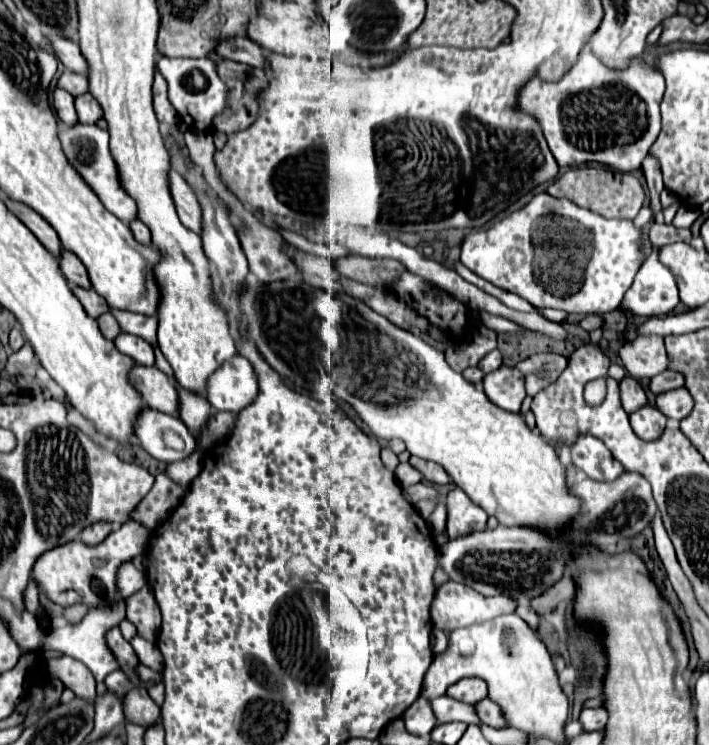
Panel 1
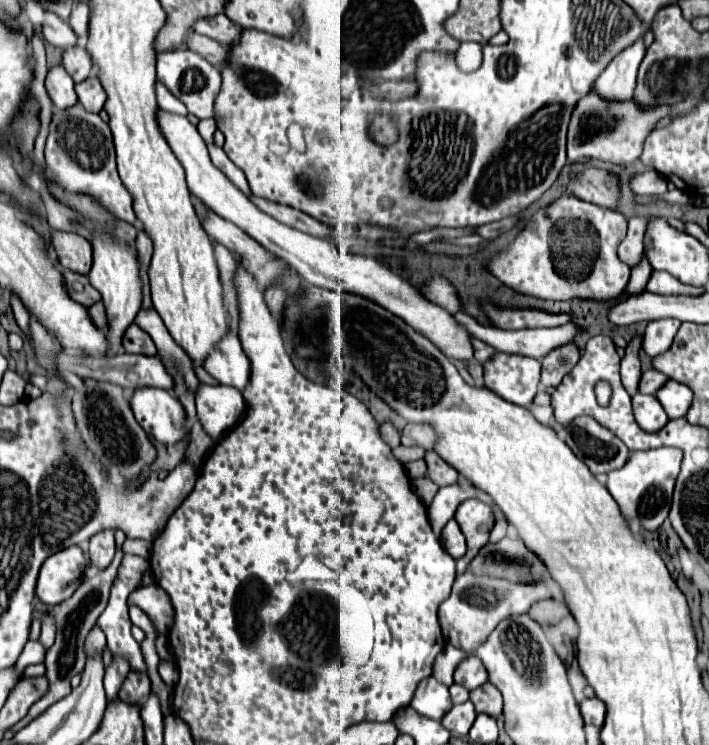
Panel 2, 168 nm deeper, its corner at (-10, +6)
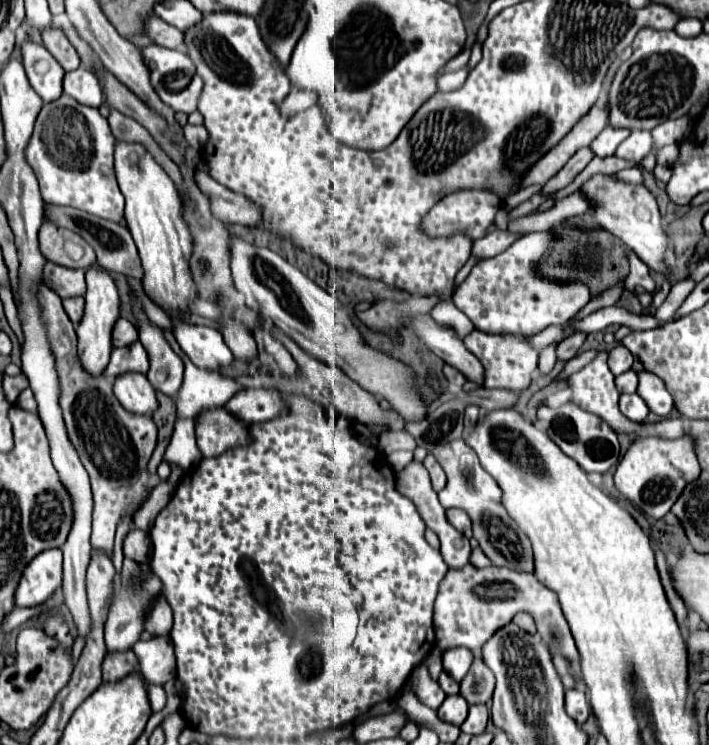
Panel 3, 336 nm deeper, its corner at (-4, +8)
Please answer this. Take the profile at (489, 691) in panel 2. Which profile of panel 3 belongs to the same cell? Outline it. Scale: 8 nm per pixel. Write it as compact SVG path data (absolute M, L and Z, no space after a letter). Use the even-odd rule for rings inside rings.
M475 654L473 670L461 680L461 696L469 704L487 704L493 696L495 688L495 678L493 672L481 662L481 656Z

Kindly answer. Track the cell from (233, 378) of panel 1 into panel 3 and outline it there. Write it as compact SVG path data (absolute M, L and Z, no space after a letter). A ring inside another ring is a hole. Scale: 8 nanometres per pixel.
M175 324L175 338L181 350L191 358L191 362L209 372L221 372L235 362L233 352L225 344L219 330L209 326L193 324Z

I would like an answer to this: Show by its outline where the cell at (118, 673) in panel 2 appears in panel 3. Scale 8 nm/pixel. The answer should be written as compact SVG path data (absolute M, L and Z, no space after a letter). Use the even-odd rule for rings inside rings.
M125 558L123 560L123 584L121 584L121 590L117 592L117 598L115 598L115 604L111 606L111 612L107 616L107 622L105 622L105 644L107 644L107 652L125 652L129 650L137 640L139 640L139 634L143 632L143 618L149 610L149 604L155 596L161 594L161 582L157 582L157 576L155 574L149 574L149 578L145 582L141 582L141 586L137 590L129 590L127 584L129 580L139 572L139 566L135 560L131 558Z

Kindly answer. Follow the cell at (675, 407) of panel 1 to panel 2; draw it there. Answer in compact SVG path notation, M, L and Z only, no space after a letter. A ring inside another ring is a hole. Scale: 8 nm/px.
M667 380L667 384L655 394L655 398L661 402L669 420L673 420L673 418L683 418L687 414L693 400L693 392L681 382Z

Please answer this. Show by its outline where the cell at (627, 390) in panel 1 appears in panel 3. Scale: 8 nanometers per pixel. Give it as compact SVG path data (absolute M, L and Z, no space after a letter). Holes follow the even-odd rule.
M617 344L615 348L609 350L609 370L613 372L613 376L627 372L631 364L633 364L633 354L625 346Z

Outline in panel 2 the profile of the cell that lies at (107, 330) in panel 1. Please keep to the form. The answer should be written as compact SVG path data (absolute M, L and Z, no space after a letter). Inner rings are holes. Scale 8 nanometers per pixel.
M99 302L99 304L93 304L91 308L87 308L89 310L89 314L91 314L91 322L95 324L95 328L99 328L101 332L105 332L105 328L107 328L107 316L105 316L105 308L103 308L103 304Z

